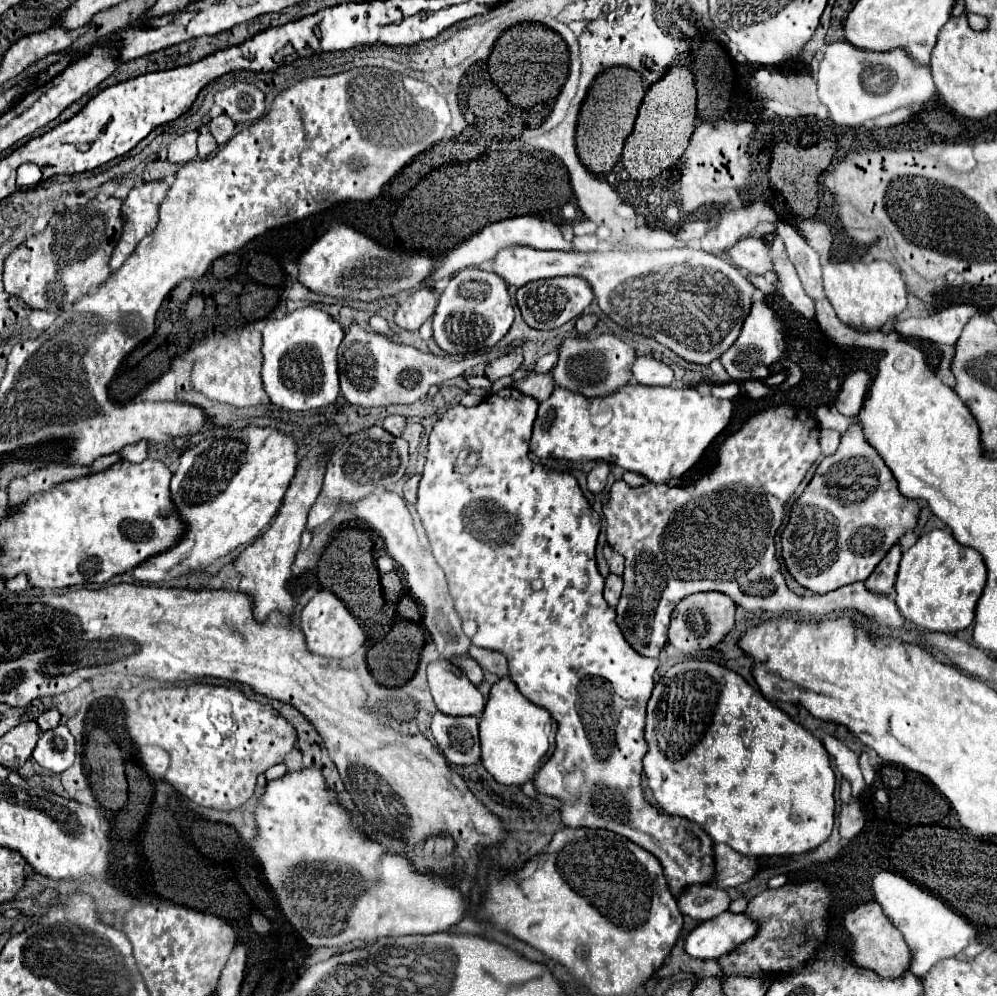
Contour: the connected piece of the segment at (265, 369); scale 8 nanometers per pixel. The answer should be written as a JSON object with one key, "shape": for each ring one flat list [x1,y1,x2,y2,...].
{"shape":[[316,307,272,319,262,329,262,383,274,405,290,411,308,411,332,405,340,393,336,351,344,337,342,327]]}

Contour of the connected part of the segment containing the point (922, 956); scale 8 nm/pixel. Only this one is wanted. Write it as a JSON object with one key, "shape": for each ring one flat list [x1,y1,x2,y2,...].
{"shape":[[892,871,876,873,872,881,872,889,874,889,874,897,880,903,884,915,902,933,906,945,910,947,910,953,912,953,910,971,916,977,924,977,940,959,958,955,976,935,972,925,964,917,954,913,944,901,936,899,934,895,910,883,898,873,892,873]]}

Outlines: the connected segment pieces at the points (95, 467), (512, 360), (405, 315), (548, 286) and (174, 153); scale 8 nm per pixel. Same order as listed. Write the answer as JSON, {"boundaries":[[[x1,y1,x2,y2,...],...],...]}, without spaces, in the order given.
{"boundaries":[[[112,453,112,455,100,457,100,459,96,459,96,461,92,463,92,471,94,471,94,473,96,473,96,471,104,471,104,469,108,469,112,463,116,463,118,459,120,459,118,453]],[[520,353,502,355,502,357,498,357,498,359,494,359,492,363,486,365,486,377,490,381,496,381,500,377,512,375,516,369,520,369,520,365,522,365,522,355]],[[416,291,396,309,394,321,402,331,418,331,420,325,434,315,434,307,436,297,430,291]],[[576,275,538,279,538,281,532,281,524,287,520,287,516,293,516,301,522,311,524,321,534,329,544,329,544,331,556,329,556,327,564,325,566,321,580,317,584,313,584,309,592,303,592,299,594,299,594,293,592,293,590,283]],[[188,131,188,133,182,133,178,135,174,141,168,143,168,161,170,163,178,163,178,165,184,165,192,159,196,159,196,137,198,137,198,131]]]}

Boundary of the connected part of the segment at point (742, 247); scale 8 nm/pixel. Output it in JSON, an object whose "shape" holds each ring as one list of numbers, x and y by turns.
{"shape":[[744,237,736,245,732,245,728,251,728,257,732,263,748,273,754,275,764,275,772,271,772,261,770,261,770,245,762,239,756,237]]}

